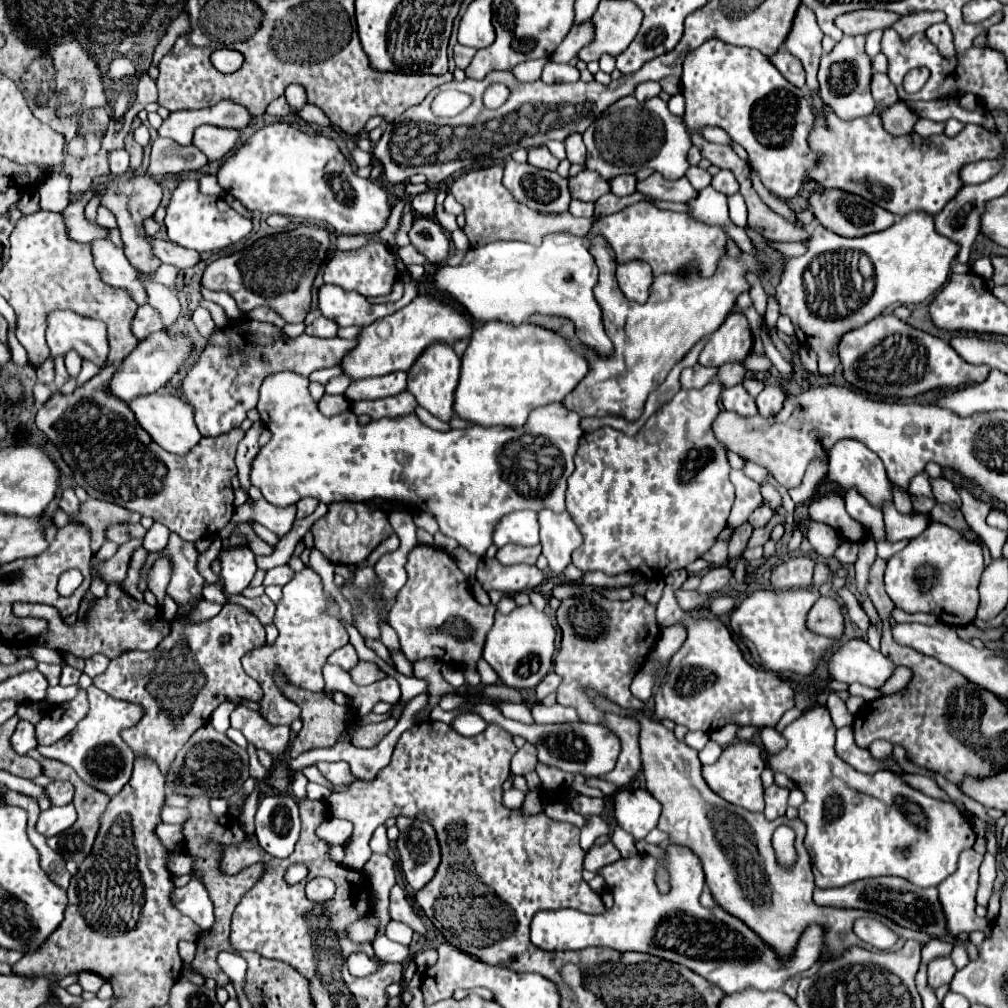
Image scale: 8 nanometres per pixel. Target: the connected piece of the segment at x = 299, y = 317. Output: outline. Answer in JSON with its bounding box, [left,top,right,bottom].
[203,224,333,322]

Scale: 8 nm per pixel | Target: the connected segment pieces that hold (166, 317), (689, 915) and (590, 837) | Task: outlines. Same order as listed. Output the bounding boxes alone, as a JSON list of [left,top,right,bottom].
[[145,280,181,330],[531,842,821,994],[581,816,609,852]]

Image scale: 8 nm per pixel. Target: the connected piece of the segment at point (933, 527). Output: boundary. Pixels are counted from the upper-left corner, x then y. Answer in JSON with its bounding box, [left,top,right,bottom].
[885,520,983,627]

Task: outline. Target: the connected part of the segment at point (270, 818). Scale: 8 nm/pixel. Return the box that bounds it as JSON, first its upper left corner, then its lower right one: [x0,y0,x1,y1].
[255,794,301,858]

